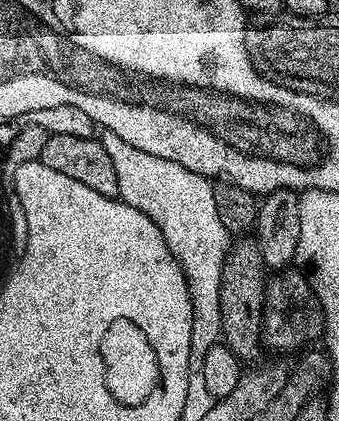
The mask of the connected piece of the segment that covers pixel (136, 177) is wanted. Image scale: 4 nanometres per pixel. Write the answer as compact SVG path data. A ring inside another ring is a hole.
M103 131L101 142L117 173L118 198L145 213L145 217L161 229L161 237L165 237L169 253L173 253L185 273L195 312L218 313L221 309L221 273L227 260L229 233L225 225L221 225L221 217L217 217L212 180L185 169L185 165L177 165L177 161L165 161L165 157L141 153L141 149L133 149L129 141L121 141L121 137L112 131Z

